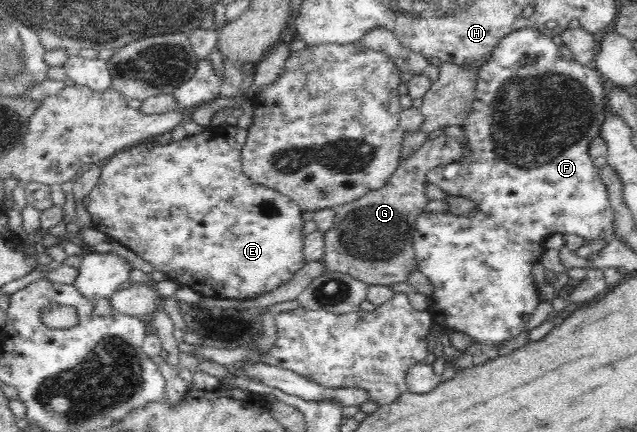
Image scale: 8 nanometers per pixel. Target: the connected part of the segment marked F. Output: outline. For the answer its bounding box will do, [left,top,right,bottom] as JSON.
[410,28,616,371]

